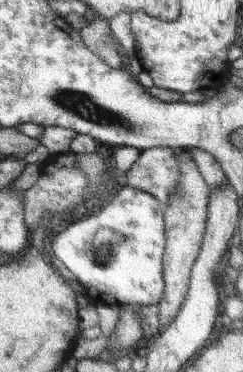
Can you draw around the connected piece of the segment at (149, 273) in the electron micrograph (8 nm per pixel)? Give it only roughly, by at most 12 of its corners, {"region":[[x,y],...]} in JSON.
{"region":[[123,185],[48,250],[96,302],[164,296],[164,204]]}

